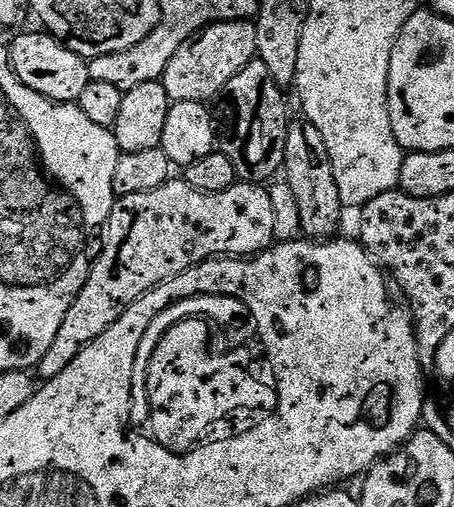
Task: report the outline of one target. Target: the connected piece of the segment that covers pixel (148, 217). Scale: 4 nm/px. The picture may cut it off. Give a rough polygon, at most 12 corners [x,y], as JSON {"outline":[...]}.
{"outline":[[262,184],[121,195],[36,364],[55,378],[153,286],[275,241]]}

